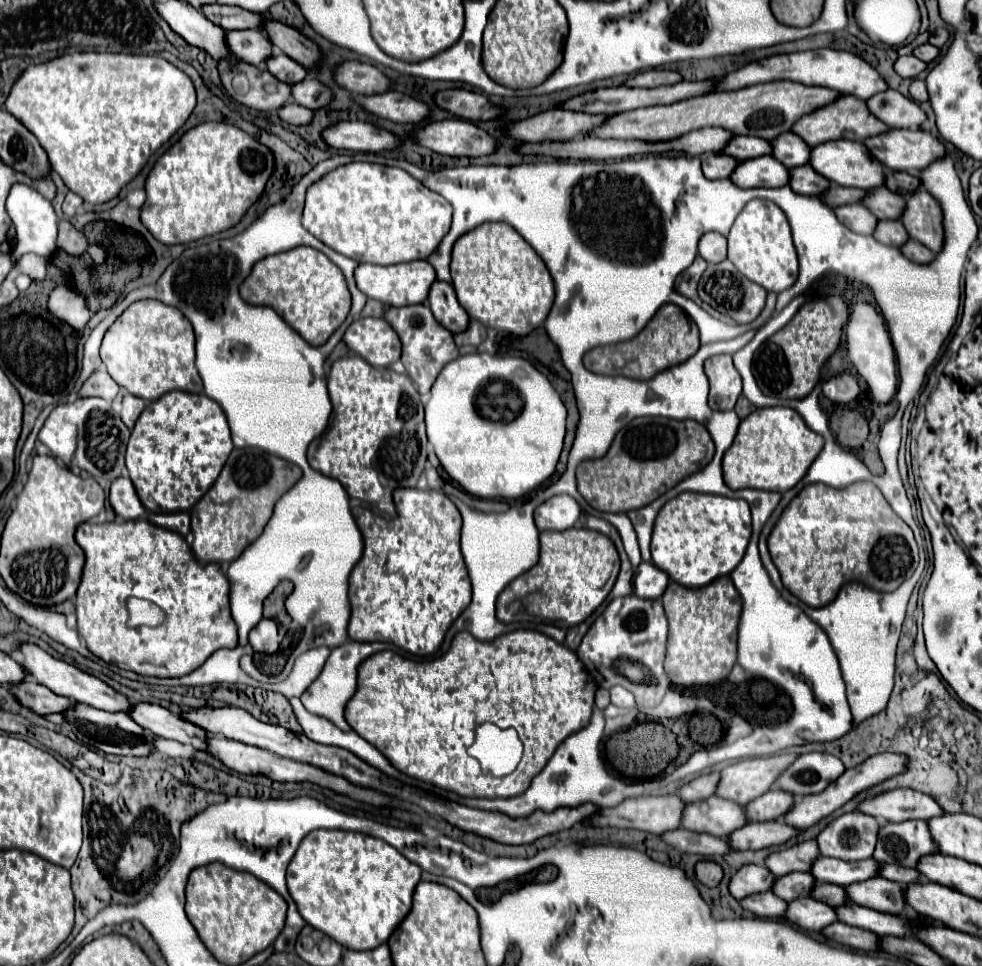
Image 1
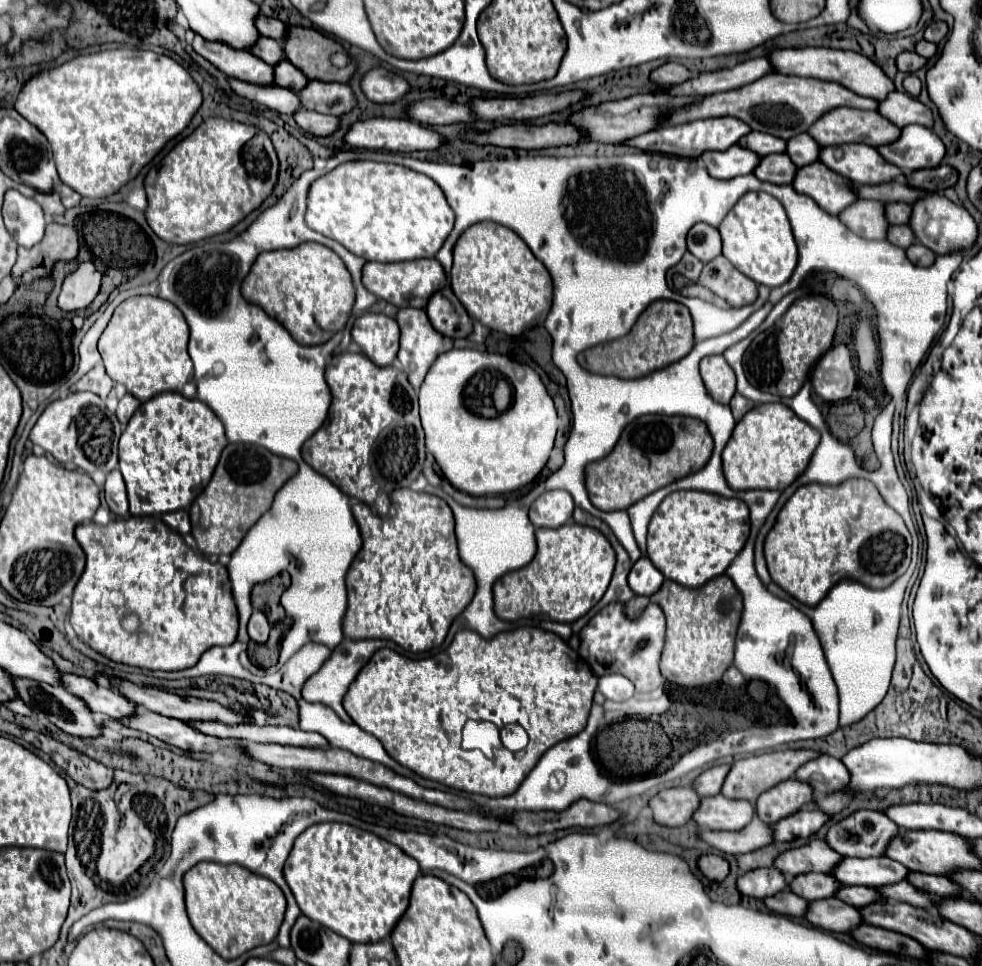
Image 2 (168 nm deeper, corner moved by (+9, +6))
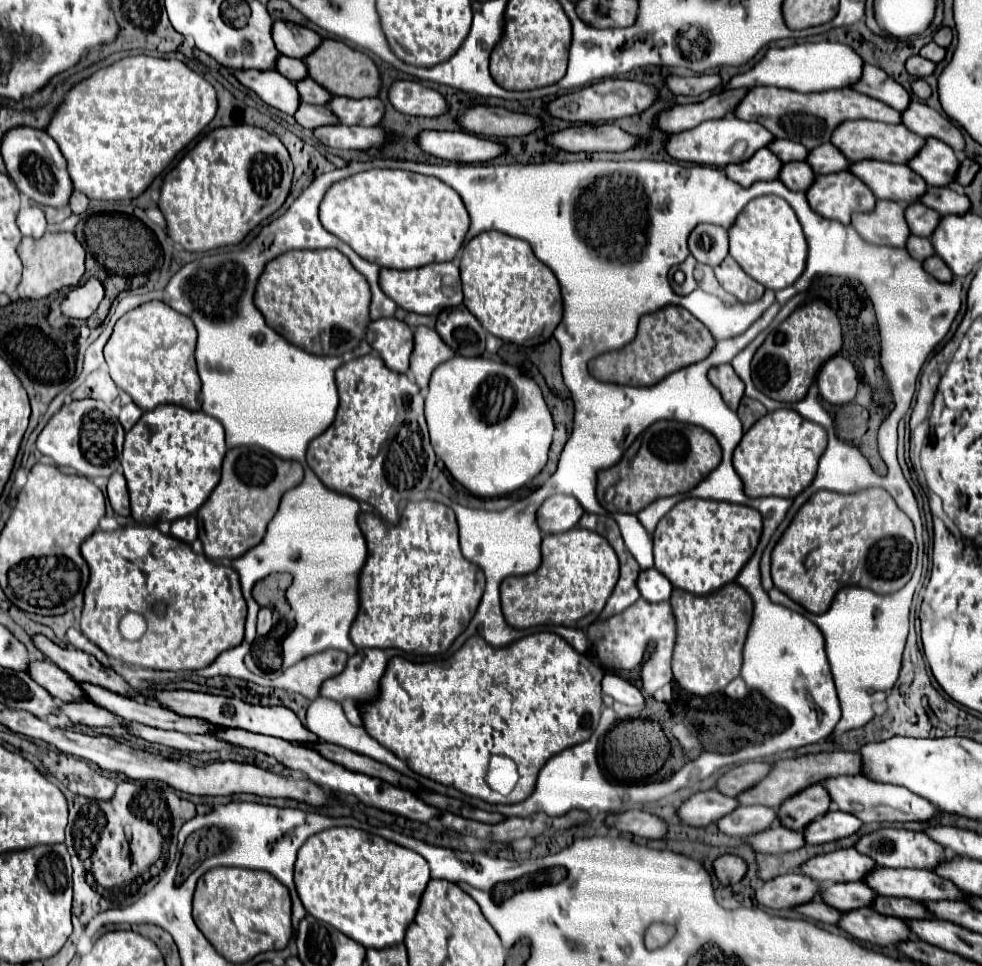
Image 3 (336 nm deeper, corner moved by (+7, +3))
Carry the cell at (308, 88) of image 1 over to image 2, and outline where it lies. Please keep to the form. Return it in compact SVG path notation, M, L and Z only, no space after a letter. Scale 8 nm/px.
M309 81L309 85L299 93L301 105L317 113L345 115L357 105L357 97L349 85L343 83L323 83Z

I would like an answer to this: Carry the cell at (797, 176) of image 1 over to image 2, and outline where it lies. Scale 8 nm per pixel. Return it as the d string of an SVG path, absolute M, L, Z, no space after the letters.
M815 161L807 167L801 167L795 175L793 187L797 193L809 195L819 207L831 215L839 215L851 203L857 201L855 185L843 175L831 171L821 161Z

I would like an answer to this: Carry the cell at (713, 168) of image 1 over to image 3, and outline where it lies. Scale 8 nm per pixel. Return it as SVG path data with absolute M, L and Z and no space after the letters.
M767 148L757 150L749 160L743 160L739 164L727 164L723 168L725 176L743 188L749 188L757 180L775 180L781 170L779 158L771 154Z

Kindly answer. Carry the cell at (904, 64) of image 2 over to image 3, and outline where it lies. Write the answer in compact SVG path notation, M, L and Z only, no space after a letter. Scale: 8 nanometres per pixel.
M911 56L911 58L905 62L905 68L907 68L909 74L913 74L913 76L917 76L917 78L925 78L925 76L933 74L935 62L925 60L925 58L921 58L921 56Z

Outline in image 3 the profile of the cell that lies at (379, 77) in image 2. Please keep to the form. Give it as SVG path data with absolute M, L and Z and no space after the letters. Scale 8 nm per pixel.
M413 80L393 82L387 96L393 108L401 114L439 116L445 112L445 98L439 92L425 88Z

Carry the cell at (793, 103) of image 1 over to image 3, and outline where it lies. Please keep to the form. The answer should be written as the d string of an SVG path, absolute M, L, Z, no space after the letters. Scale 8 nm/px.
M759 86L751 88L745 98L739 102L739 106L733 110L733 114L741 120L759 122L765 126L775 138L787 138L793 142L801 142L807 150L813 146L829 142L831 132L835 126L839 126L845 120L855 118L869 118L879 120L887 124L899 124L899 112L885 106L879 100L873 100L865 94L857 94L853 88L837 88L837 90L825 90L825 92L795 92L775 86Z

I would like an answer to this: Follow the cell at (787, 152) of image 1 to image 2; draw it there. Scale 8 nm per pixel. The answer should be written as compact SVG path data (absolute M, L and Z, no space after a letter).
M809 133L795 135L793 139L787 141L787 155L793 159L797 167L815 163L819 159L819 153L821 153L821 145L815 143L815 139L811 139Z

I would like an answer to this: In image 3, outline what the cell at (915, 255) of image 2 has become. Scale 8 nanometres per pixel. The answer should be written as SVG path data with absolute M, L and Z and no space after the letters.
M937 256L925 258L925 260L923 260L923 268L925 268L933 278L937 278L939 282L951 282L951 278L953 278L951 270L949 270L949 268L945 266L945 262L941 262L941 258L937 258Z

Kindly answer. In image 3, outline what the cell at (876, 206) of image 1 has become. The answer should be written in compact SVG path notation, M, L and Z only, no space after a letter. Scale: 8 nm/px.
M913 202L905 208L907 226L911 234L917 234L917 236L929 236L935 230L939 218L941 216L935 210L929 210L927 206L921 206L919 202Z

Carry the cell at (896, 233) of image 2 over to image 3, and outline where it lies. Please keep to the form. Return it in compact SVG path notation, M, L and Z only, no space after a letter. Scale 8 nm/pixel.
M909 236L907 238L907 252L913 256L913 258L917 258L917 260L925 260L925 256L933 256L935 254L935 250L933 250L933 246L931 246L931 242L929 242L929 238L923 238L923 236Z

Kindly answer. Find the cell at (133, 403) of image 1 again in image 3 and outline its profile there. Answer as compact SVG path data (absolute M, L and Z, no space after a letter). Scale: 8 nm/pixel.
M129 402L129 404L125 404L125 406L121 408L121 414L119 414L119 422L123 424L125 432L127 432L127 430L131 430L131 428L135 426L135 422L141 418L141 414L143 414L143 410L141 410L139 406L135 406L133 402Z

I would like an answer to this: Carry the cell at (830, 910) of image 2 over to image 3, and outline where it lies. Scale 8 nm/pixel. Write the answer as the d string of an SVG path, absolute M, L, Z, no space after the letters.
M869 906L841 912L837 926L853 938L877 946L893 946L913 936L901 918L883 916Z

